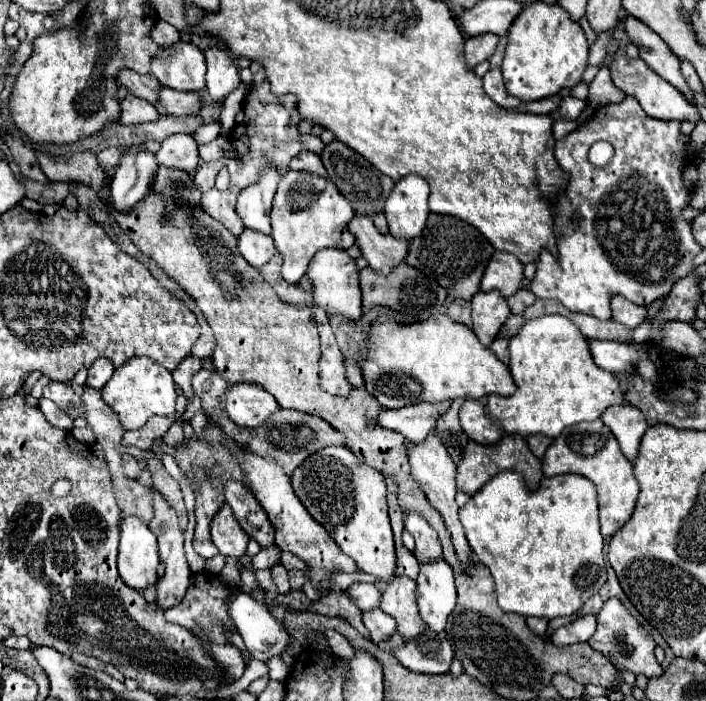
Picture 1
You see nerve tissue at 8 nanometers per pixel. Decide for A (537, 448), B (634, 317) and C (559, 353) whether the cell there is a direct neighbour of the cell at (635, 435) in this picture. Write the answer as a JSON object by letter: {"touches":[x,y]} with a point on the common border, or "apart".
{"A":"apart","B":"apart","C":{"touches":[610,406]}}

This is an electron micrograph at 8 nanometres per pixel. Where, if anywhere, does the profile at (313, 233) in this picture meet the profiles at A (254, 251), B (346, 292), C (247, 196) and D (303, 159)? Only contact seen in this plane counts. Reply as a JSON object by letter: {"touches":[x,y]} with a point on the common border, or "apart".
{"A":{"touches":[273,242]},"B":{"touches":[320,250]},"C":{"touches":[272,204]},"D":{"touches":[309,172]}}

